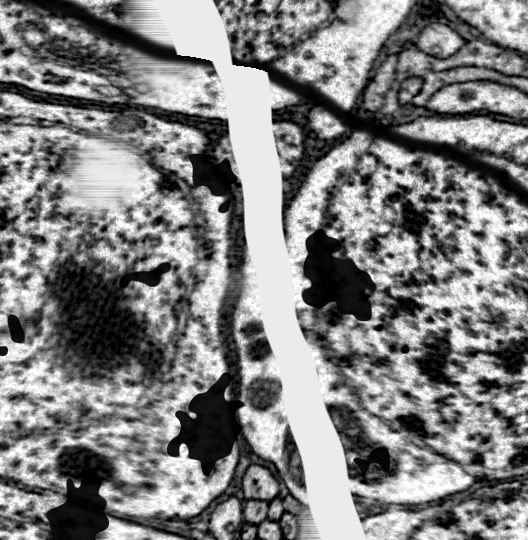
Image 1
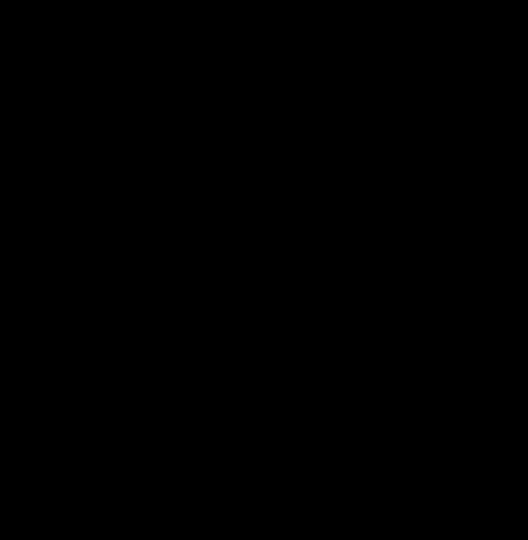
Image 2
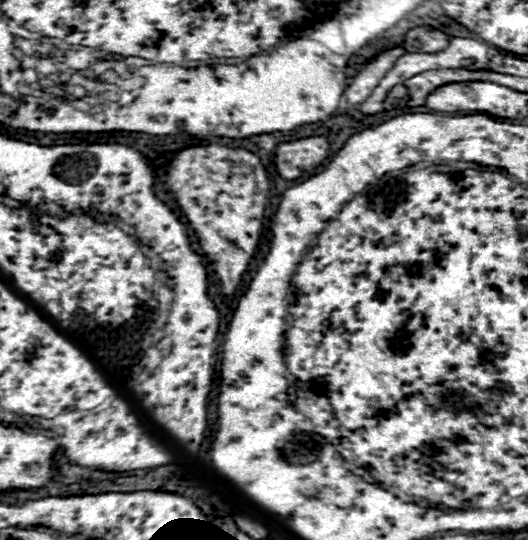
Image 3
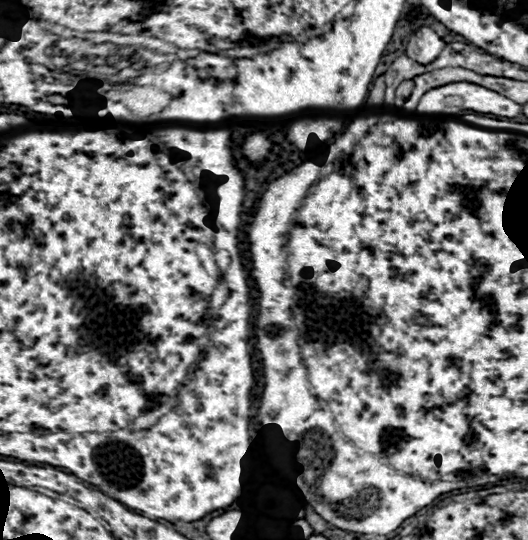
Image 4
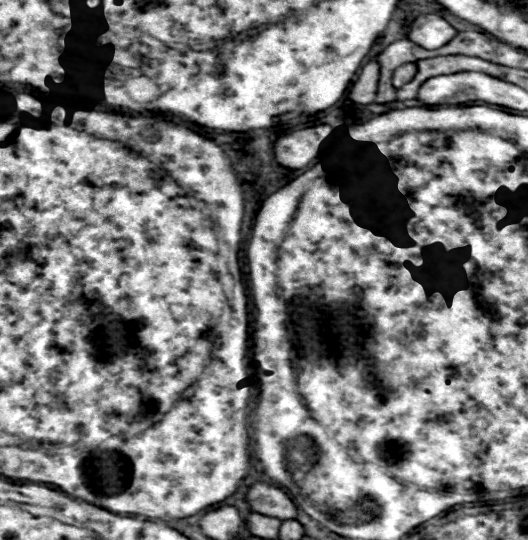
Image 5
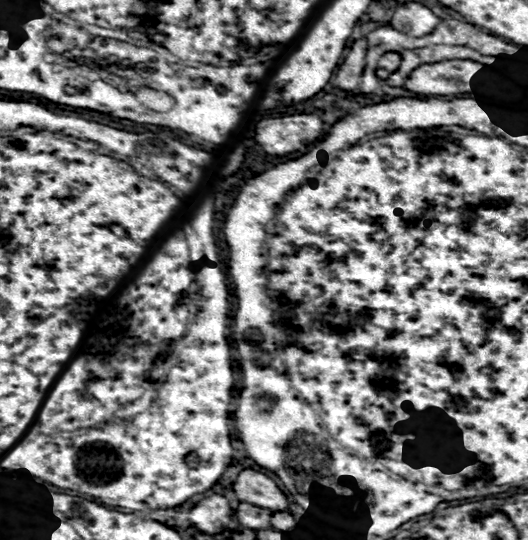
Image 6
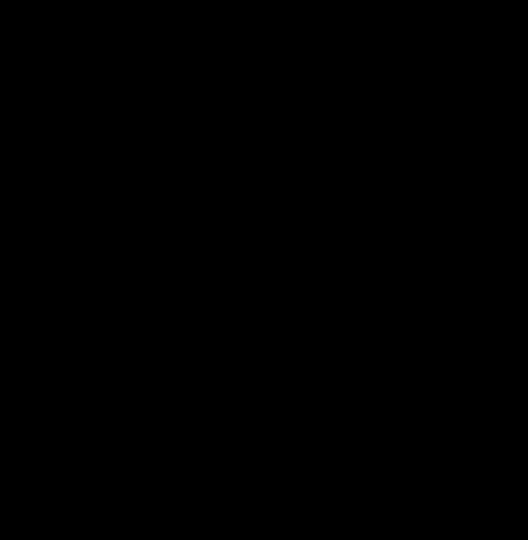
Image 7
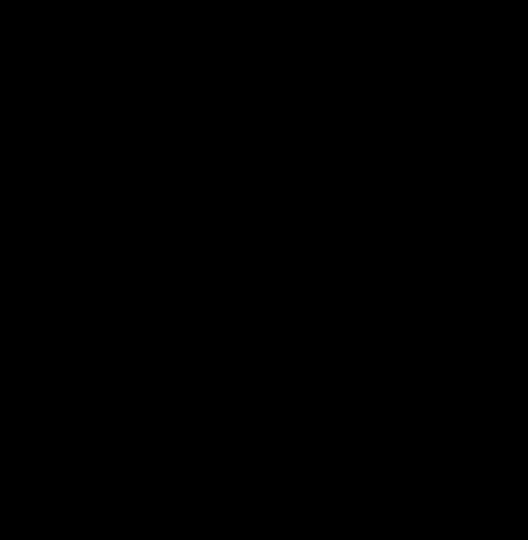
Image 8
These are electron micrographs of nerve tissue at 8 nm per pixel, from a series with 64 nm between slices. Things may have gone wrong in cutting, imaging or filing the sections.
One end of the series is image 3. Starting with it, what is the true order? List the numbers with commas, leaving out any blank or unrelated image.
3, 1, 6, 4, 5

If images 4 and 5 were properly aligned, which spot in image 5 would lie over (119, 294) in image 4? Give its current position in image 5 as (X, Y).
(119, 307)

